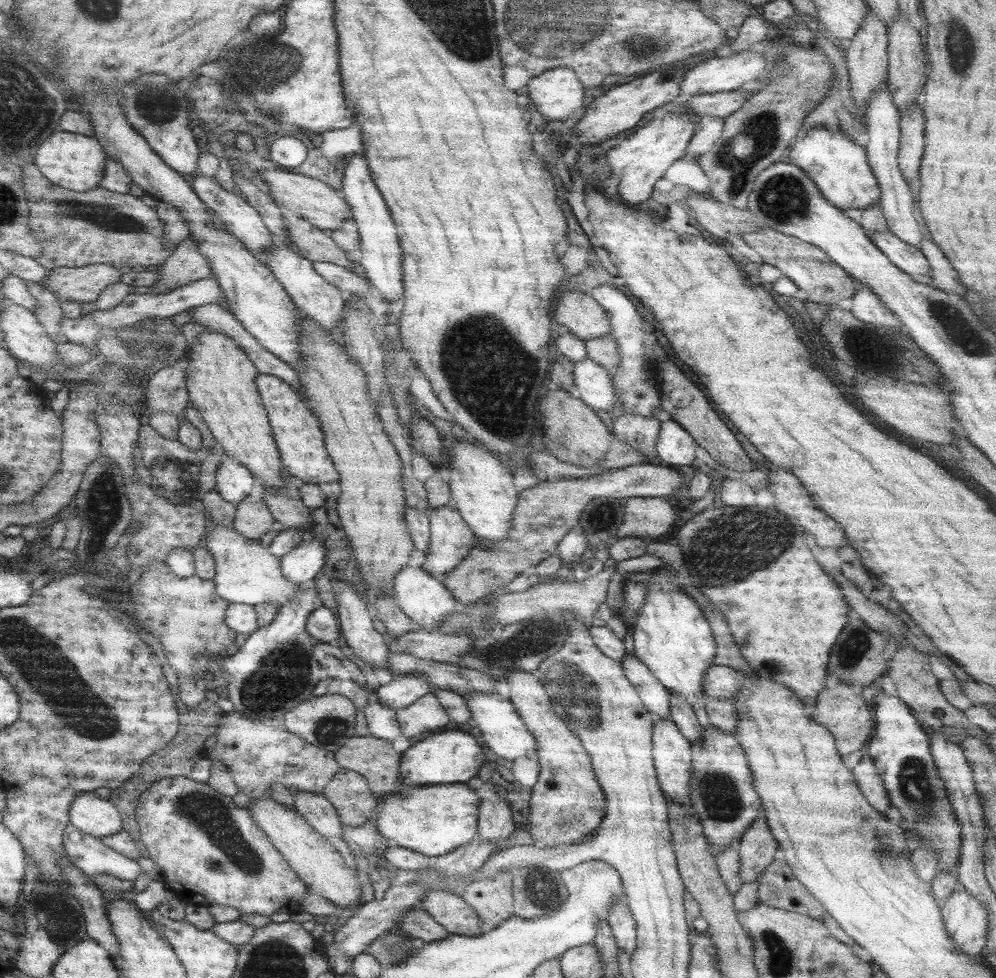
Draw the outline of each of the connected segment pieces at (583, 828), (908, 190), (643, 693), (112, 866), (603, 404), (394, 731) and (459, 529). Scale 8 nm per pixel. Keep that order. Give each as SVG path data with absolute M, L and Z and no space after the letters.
M515 666L509 672L505 672L503 680L509 686L507 700L513 704L515 712L521 716L527 730L535 736L539 776L535 786L531 788L533 794L529 800L527 816L527 828L533 846L547 850L581 844L585 836L589 836L591 830L601 824L605 816L605 796L595 780L591 758L587 752L583 752L577 734L571 732L567 724L563 724L563 720L553 712L549 696L535 674L523 672Z
M883 86L877 94L873 94L873 98L867 104L865 110L865 128L867 128L867 162L869 168L877 180L879 186L879 206L881 206L881 214L887 222L887 230L897 236L901 242L921 250L921 242L923 242L923 224L917 216L917 192L913 186L909 186L899 168L897 168L897 158L899 158L899 138L901 138L901 128L899 128L899 110L895 108L891 94L887 90L887 86Z
M625 656L621 660L623 674L629 680L629 684L637 690L637 696L641 704L647 708L647 712L653 716L655 722L669 718L669 698L671 692L633 656Z
M67 824L63 830L63 848L67 860L85 876L95 876L103 872L119 880L135 882L143 874L135 860L125 858L115 850L109 850L107 846L103 846L101 840L79 832L71 824Z
M593 360L573 364L573 388L571 396L587 404L591 410L609 410L617 402L617 394L611 382L611 372Z
M371 700L363 710L369 736L393 744L401 736L401 726L397 722L397 714L391 708L385 708Z
M451 506L447 508L439 508L437 512L429 514L429 540L427 540L427 550L423 550L423 556L419 556L419 564L417 568L425 570L427 574L431 574L435 580L443 582L443 578L463 562L463 558L471 552L471 548L479 544L477 538L469 532L469 528L465 526L463 518L459 516L459 512L455 512Z

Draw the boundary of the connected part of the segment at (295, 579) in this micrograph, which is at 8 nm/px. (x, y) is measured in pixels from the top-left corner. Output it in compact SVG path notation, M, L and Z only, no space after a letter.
M313 538L301 542L287 556L279 558L281 576L291 584L307 584L311 582L325 564L325 550Z

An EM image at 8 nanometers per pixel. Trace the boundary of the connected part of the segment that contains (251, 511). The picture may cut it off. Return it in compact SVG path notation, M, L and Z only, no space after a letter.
M241 500L241 504L235 506L233 530L239 536L257 542L269 530L279 530L279 526L275 526L275 520L271 518L271 514L263 502Z

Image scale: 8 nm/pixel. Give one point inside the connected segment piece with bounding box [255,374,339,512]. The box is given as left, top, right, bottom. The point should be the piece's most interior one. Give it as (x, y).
(297, 432)

